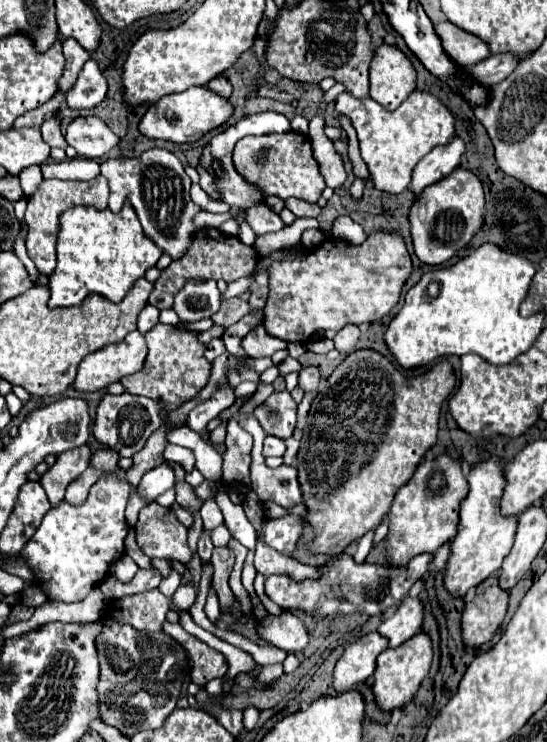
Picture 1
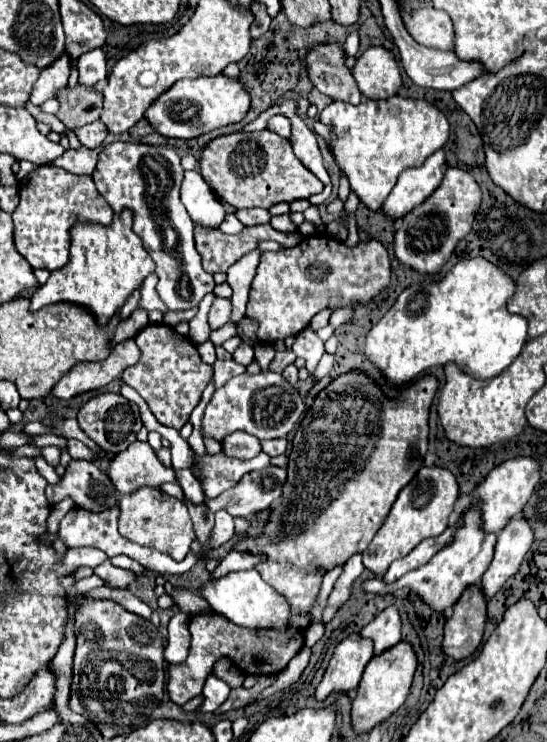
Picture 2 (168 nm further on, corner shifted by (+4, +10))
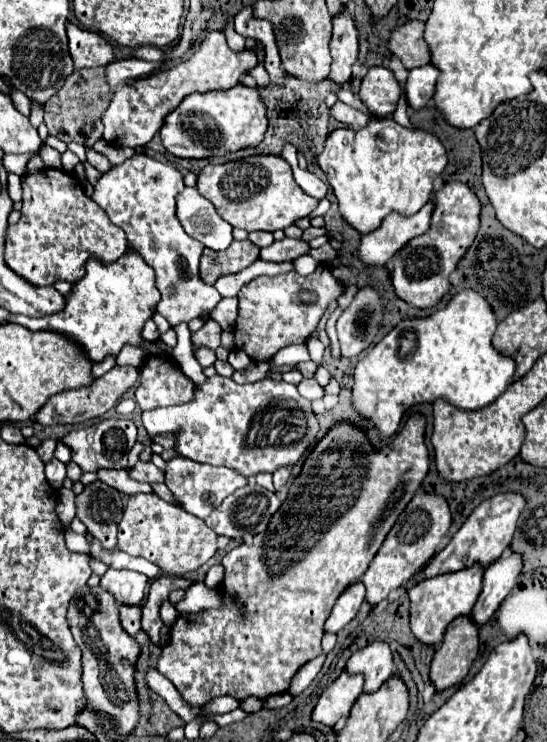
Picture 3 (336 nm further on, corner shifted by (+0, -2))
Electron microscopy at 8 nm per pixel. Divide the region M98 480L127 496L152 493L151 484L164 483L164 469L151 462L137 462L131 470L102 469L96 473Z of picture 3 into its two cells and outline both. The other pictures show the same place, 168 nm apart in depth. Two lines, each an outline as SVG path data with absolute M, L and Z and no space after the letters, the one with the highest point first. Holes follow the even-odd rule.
M137 462L136 466L129 470L129 476L136 482L143 482L149 485L164 483L164 469L157 468L151 462Z
M102 469L96 473L98 480L114 488L116 492L126 494L127 496L136 496L139 494L152 493L151 486L147 483L136 482L129 476L129 470L126 469Z

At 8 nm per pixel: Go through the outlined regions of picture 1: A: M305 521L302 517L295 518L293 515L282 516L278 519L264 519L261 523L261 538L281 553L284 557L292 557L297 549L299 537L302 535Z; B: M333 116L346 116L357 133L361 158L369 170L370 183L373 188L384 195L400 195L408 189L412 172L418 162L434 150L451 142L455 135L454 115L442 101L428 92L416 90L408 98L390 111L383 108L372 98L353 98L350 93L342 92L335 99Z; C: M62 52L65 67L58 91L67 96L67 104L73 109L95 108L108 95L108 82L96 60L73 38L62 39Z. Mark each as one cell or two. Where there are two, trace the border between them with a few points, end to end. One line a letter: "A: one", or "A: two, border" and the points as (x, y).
A: one
B: one
C: two, border (89, 57), (82, 65), (75, 82), (66, 94)

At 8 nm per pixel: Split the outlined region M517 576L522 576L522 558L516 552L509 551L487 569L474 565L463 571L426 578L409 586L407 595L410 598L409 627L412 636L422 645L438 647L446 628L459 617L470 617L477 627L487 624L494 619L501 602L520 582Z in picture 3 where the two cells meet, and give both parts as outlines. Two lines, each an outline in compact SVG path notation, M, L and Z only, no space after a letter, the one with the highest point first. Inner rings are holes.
M512 551L484 569L480 594L470 615L477 627L494 619L501 602L520 582L517 576L522 576L522 558Z
M478 565L465 568L463 571L442 574L433 578L420 580L409 586L407 595L410 598L409 627L416 641L427 647L438 647L441 644L446 628L459 617L470 617L480 594L484 569Z

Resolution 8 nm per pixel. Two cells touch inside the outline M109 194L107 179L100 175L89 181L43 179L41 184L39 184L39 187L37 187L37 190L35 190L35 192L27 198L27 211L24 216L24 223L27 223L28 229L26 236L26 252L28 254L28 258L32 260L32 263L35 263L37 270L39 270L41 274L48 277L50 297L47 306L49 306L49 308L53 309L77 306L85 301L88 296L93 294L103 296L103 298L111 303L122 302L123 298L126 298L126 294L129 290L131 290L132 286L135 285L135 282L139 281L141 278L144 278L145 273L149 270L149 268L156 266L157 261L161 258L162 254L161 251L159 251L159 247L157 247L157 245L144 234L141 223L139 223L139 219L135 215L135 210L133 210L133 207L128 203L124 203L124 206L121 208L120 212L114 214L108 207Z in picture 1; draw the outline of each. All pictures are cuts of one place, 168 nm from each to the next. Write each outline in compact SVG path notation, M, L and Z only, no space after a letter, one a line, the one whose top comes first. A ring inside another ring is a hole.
M102 175L89 181L43 179L37 190L27 198L27 211L24 216L24 223L27 223L28 229L26 252L41 274L47 277L51 276L56 268L56 243L60 232L60 215L75 206L92 207L100 211L106 210L109 194L107 179Z
M124 203L120 212L100 211L75 206L60 215L60 232L56 243L56 268L48 276L49 308L77 306L88 296L97 294L111 303L122 302L135 282L156 266L162 254L144 234L133 207Z

